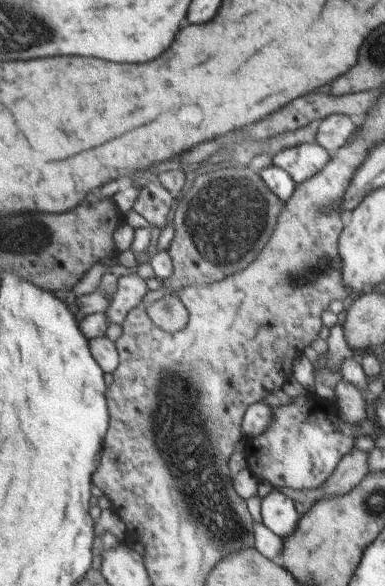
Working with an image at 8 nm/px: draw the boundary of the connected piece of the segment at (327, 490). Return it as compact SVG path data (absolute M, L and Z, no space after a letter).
M355 447L345 455L340 460L340 465L336 472L332 473L322 484L324 488L323 498L330 498L331 496L349 492L369 474L368 453Z

